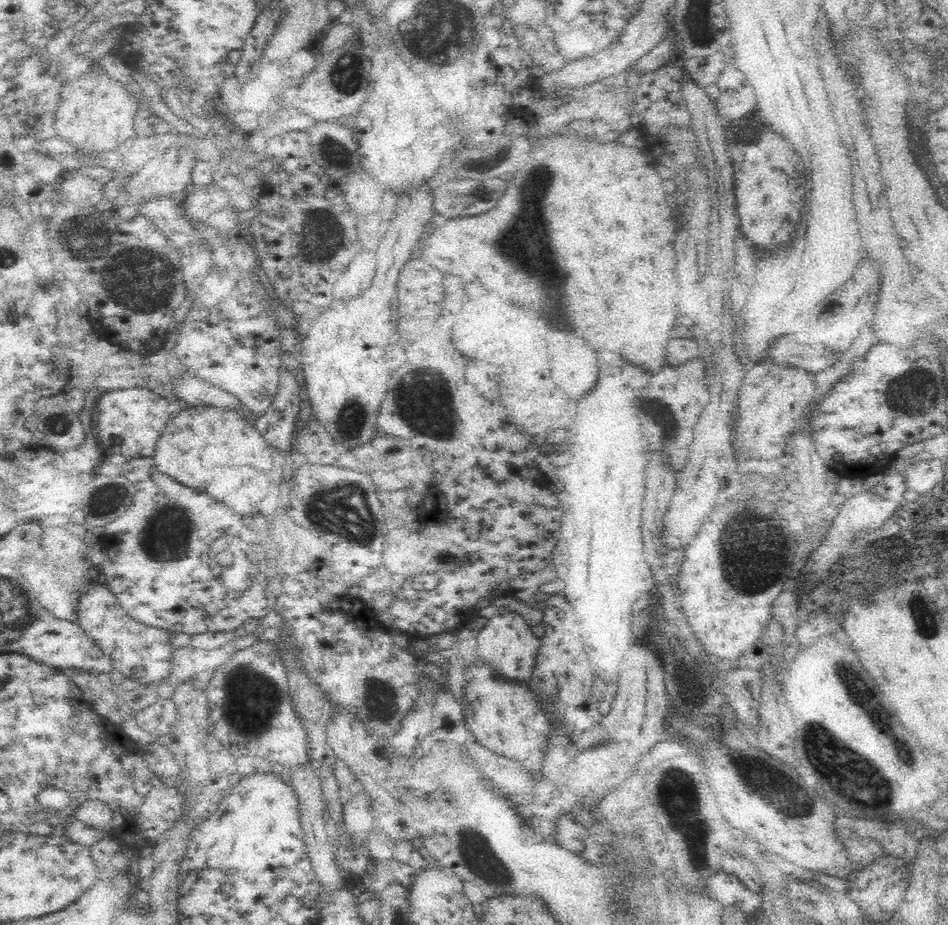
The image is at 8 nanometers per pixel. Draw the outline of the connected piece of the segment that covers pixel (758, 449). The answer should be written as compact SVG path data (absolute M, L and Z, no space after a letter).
M764 355L759 362L756 362L753 366L747 368L745 377L743 378L743 383L740 385L739 388L739 393L738 393L739 399L734 404L734 410L732 410L733 416L731 422L731 428L733 432L731 446L732 446L734 458L736 460L736 466L739 472L742 471L742 467L745 465L746 460L750 460L750 458L754 458L755 462L757 463L767 462L769 463L769 465L776 464L776 463L781 464L783 466L783 474L784 474L784 470L789 466L789 464L783 459L783 456L780 452L782 451L782 447L790 447L785 439L788 437L788 434L792 433L792 428L794 428L799 418L803 416L804 410L808 407L808 404L811 402L811 399L816 394L814 377L815 377L815 373L812 373L809 370L804 370L803 368L798 368L797 366L794 366L792 364L790 364L790 366L781 366L780 364L776 364L771 360L771 357L768 357L767 355Z

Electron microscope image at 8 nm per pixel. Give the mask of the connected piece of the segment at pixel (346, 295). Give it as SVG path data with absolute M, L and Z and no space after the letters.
M356 256L352 266L334 286L333 298L336 300L350 300L360 296L364 290L372 286L372 278L376 272L376 260L370 256Z

